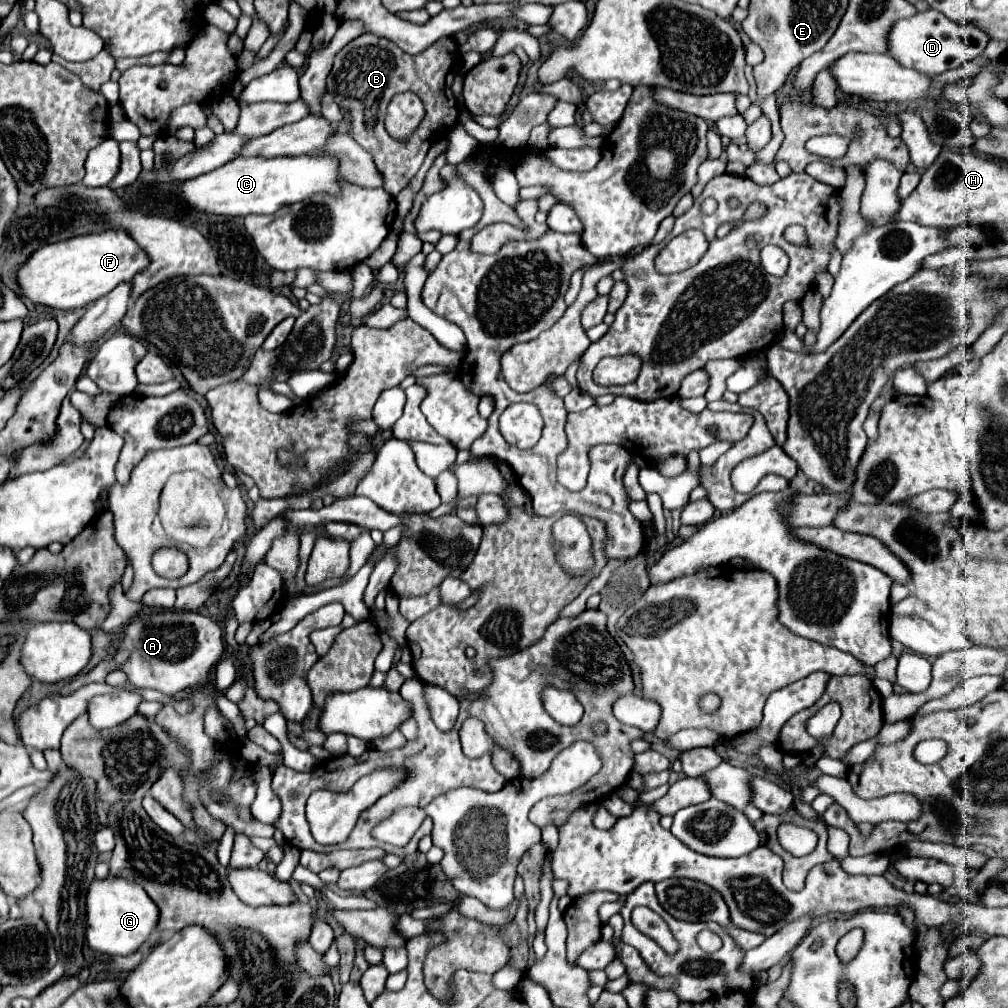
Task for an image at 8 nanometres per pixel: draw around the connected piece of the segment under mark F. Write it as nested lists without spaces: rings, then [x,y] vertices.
[[[102,231],[72,237],[58,243],[48,243],[34,251],[14,273],[20,299],[52,309],[72,311],[94,303],[110,293],[118,283],[132,281],[132,277],[148,265],[144,251],[124,231]]]

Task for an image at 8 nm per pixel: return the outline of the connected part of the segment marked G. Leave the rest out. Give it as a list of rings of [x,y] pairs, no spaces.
[[[106,877],[102,881],[94,879],[94,883],[90,883],[86,899],[86,939],[90,949],[112,957],[130,955],[156,929],[156,919],[158,909],[140,885],[128,883],[120,877]]]

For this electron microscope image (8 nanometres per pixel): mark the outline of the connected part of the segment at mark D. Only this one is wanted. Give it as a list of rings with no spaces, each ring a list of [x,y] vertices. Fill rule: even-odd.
[[[928,9],[924,13],[916,13],[908,19],[900,19],[888,31],[888,55],[896,59],[902,67],[920,71],[922,75],[940,75],[948,69],[962,67],[974,57],[982,55],[986,43],[990,41],[984,31],[976,25],[958,25],[948,21],[942,13]]]

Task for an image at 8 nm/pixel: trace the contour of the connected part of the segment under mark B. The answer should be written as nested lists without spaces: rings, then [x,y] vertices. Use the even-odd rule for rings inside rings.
[[[360,35],[336,53],[326,89],[334,97],[338,107],[350,115],[352,137],[374,157],[380,175],[384,175],[384,189],[390,195],[396,197],[410,183],[410,179],[418,173],[432,143],[446,137],[456,125],[458,107],[450,87],[458,69],[460,51],[456,39],[450,37],[438,39],[418,55],[408,55],[388,39],[376,35]],[[404,91],[412,91],[422,99],[426,115],[408,141],[398,141],[386,131],[384,119],[386,107],[392,97]]]

